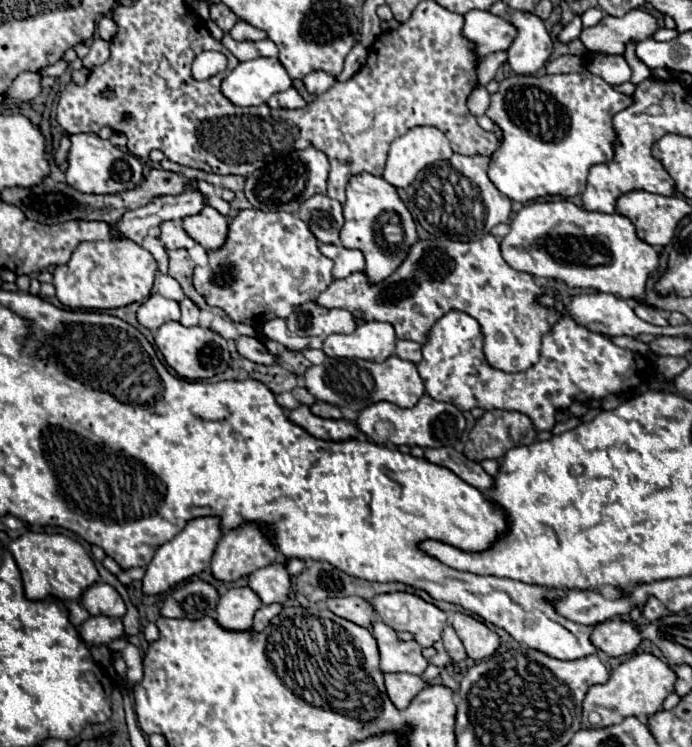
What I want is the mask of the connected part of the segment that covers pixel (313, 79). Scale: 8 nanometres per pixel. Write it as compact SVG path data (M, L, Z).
M318 70L318 72L310 72L302 82L304 82L304 88L310 92L310 94L322 94L322 92L326 92L332 84L334 84L334 76L330 76L330 74L326 74L326 72L322 72L322 70Z

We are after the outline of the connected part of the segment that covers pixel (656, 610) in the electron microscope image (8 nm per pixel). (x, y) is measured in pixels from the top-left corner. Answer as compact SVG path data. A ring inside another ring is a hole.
M648 596L648 598L646 598L644 610L642 610L642 616L644 616L644 618L648 618L648 620L658 620L658 618L664 616L664 612L666 612L666 608L664 608L664 604L662 604L658 598L654 598L654 596Z

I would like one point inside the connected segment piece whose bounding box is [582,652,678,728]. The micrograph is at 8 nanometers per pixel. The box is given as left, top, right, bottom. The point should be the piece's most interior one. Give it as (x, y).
(638, 686)

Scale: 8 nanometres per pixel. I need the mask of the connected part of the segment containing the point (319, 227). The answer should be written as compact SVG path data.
M316 194L300 204L296 216L306 222L310 232L326 244L340 244L338 232L344 224L342 206L338 200L328 198L326 194Z

